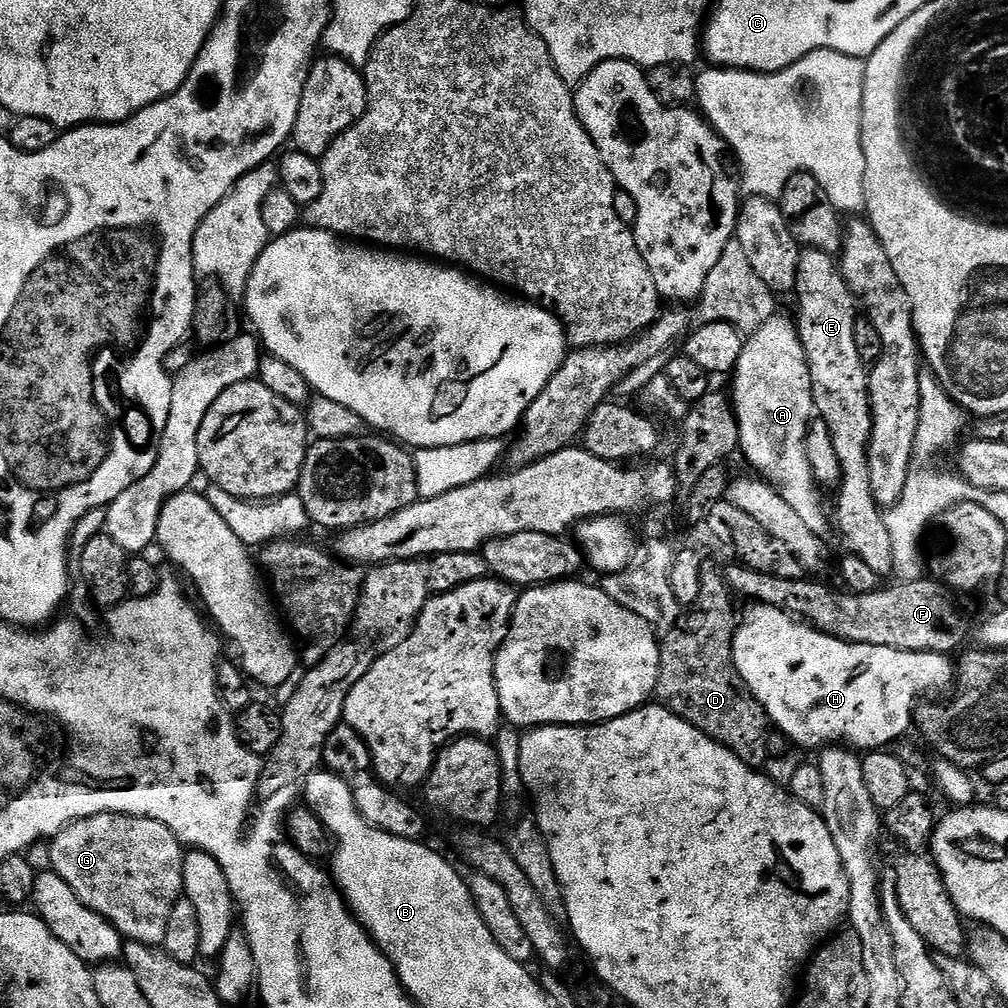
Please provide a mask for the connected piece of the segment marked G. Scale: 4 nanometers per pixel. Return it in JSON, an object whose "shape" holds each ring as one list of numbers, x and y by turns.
{"shape":[[103,812,90,818,73,820,59,834,51,837,51,871,62,877,65,882,102,918,106,918,118,929,125,941,134,940,153,946,163,945,166,938,166,921,170,910,183,897,184,879,182,862,185,845,162,822,149,816,131,816,125,812]]}

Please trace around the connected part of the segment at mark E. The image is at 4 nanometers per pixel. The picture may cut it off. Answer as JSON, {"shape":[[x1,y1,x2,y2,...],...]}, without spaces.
{"shape":[[817,248,801,251,794,299,797,304,794,323,808,359,814,412,826,422,826,430,830,430,842,466,836,516,834,512,835,531,836,528,840,531,848,547,845,549,851,555,862,558,874,574,888,578,894,572,894,550,884,512,874,502,874,490,870,490,868,444,872,440,872,403,868,397,869,369,854,342,858,301,840,273,840,265,833,253]]}

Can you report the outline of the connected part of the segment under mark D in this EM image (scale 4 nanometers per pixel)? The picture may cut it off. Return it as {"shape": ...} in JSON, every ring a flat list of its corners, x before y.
{"shape":[[712,578,705,579,704,592,698,594,698,602,691,605,689,612,692,613,663,633,654,696,664,707,678,714,678,718,726,746,726,750,742,758,751,768,760,770,770,759,770,721,742,674,738,674,738,666,734,666,732,637,736,635,738,612,732,609,729,589,721,581,720,584]]}

